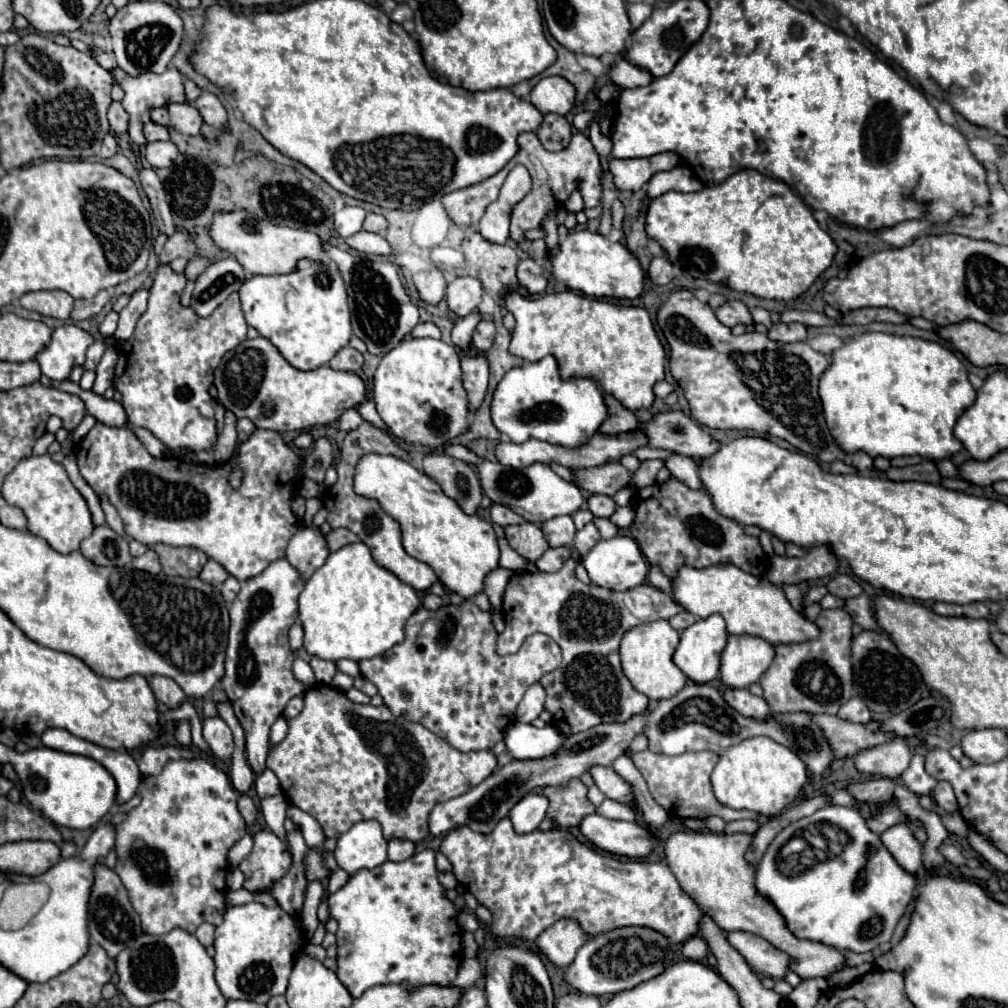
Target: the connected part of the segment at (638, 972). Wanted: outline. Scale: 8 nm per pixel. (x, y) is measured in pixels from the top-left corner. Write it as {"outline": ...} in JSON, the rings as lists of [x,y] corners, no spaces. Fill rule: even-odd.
{"outline":[[[621,927],[591,937],[565,969],[565,979],[583,995],[615,995],[661,975],[675,961],[677,947],[663,933],[645,927]]]}

